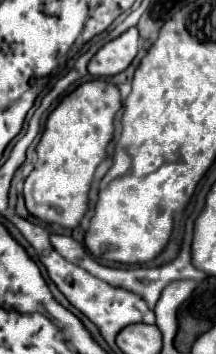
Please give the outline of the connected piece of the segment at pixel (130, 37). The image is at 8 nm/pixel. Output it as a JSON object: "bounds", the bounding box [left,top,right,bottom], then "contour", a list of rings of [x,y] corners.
{"bounds":[88,29,138,77],"contour":[[[128,29],[120,37],[108,41],[100,51],[90,59],[88,73],[92,77],[112,77],[122,73],[138,53],[138,29]]]}

